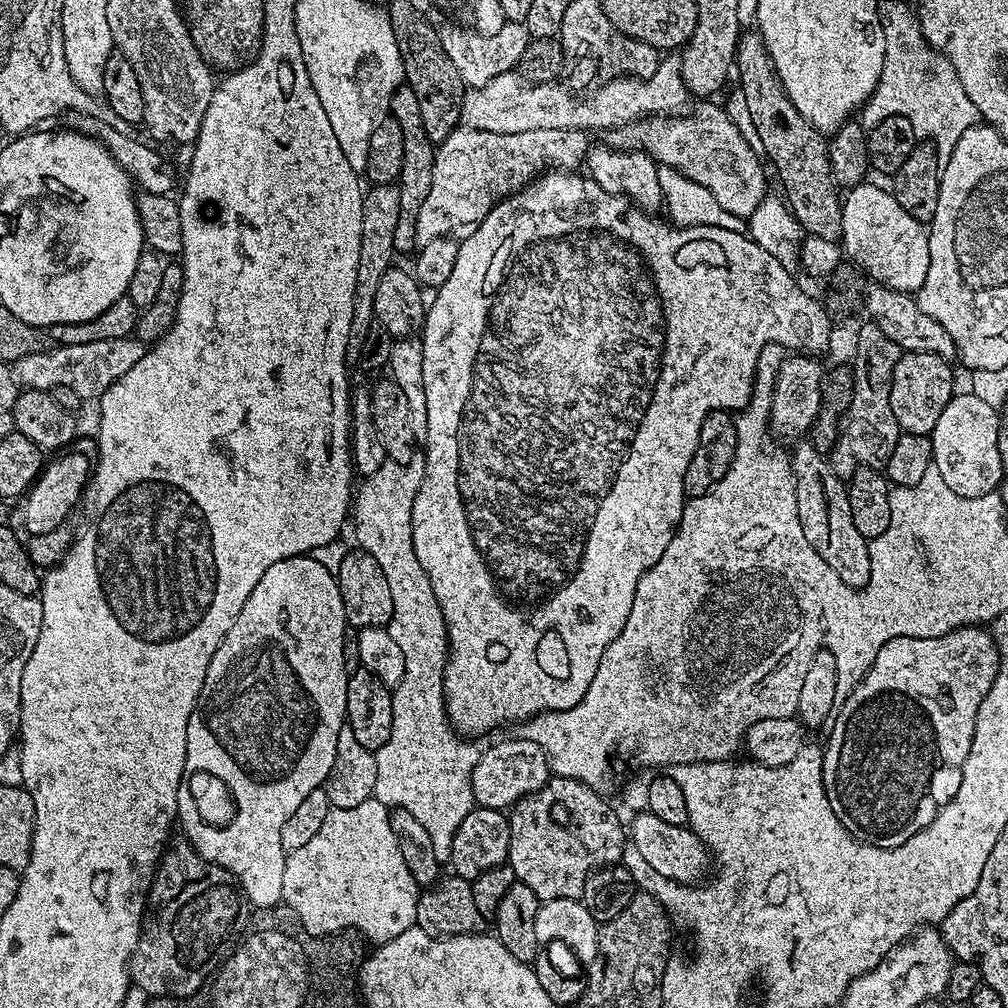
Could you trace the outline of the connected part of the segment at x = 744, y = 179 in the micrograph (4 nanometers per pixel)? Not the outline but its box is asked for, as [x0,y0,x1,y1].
[606,102,770,218]

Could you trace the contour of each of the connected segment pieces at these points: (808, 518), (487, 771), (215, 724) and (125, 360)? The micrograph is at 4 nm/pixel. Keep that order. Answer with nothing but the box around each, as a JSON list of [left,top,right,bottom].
[[791,442,874,590],[472,740,550,809],[178,554,349,908],[15,336,146,402]]

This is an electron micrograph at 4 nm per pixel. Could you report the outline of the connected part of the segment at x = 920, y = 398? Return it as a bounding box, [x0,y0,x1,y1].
[890,352,954,437]

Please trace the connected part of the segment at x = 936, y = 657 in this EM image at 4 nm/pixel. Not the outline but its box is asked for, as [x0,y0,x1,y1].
[824,626,1000,848]

